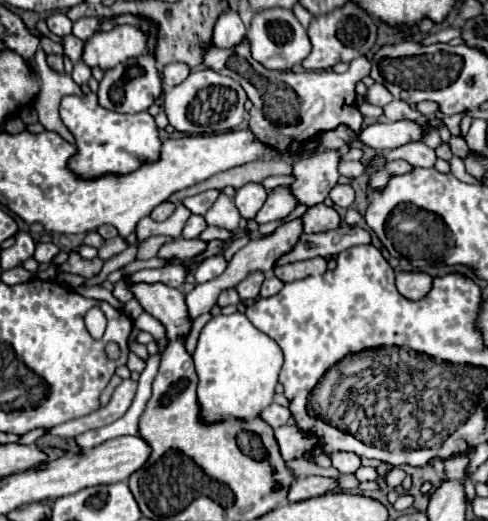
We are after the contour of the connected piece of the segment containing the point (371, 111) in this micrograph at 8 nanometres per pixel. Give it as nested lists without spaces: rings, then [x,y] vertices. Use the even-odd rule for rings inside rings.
[[[356,93],[355,105],[359,108],[359,110],[361,110],[361,113],[364,116],[378,118],[383,115],[383,109],[381,107],[371,105],[360,99],[362,98],[359,97],[358,93]]]

